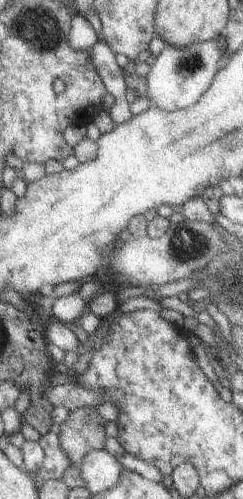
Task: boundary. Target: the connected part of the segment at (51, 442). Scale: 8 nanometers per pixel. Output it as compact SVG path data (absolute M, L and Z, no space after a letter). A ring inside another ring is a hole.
M47 432L38 439L44 451L44 460L40 470L31 474L36 481L60 480L63 472L72 465L71 458L59 447L58 435Z

